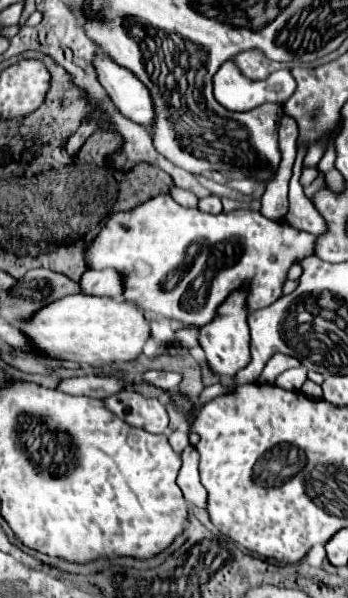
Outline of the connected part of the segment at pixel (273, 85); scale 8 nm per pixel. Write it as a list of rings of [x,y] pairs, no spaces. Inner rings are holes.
[[[227,60],[215,74],[213,78],[213,94],[215,94],[215,100],[221,102],[225,108],[229,110],[235,110],[235,112],[245,112],[245,110],[251,110],[251,108],[257,108],[265,102],[277,102],[277,104],[283,104],[295,90],[295,80],[293,76],[289,76],[289,70],[280,69],[275,71],[263,81],[249,80],[241,74],[241,70],[235,66],[233,60]]]

